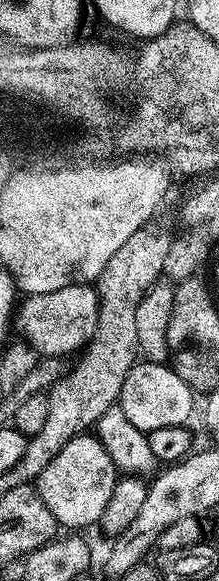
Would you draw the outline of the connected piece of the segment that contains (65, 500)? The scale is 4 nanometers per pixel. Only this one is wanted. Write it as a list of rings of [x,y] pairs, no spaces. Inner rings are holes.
[[[94,435],[74,437],[64,447],[60,455],[40,471],[36,488],[44,507],[58,520],[59,526],[70,531],[82,531],[85,525],[98,525],[108,499],[112,499],[116,470],[108,451]]]

